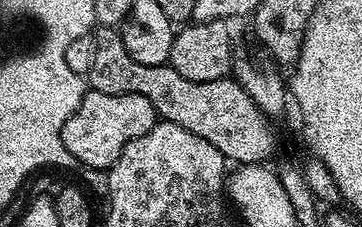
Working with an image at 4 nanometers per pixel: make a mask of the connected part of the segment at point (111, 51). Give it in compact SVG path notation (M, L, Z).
M96 25L94 38L91 67L85 73L85 82L90 89L106 94L145 96L162 121L177 124L177 128L185 128L185 132L193 132L193 136L201 136L201 140L209 140L209 144L213 144L213 148L220 150L224 159L232 163L263 164L268 161L267 157L275 150L272 119L265 117L261 108L249 100L249 92L245 92L234 77L198 82L185 80L185 76L170 64L137 64L137 60L125 52L122 33L113 26Z

